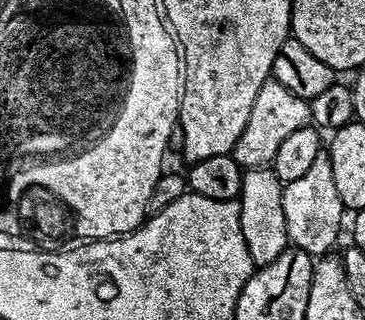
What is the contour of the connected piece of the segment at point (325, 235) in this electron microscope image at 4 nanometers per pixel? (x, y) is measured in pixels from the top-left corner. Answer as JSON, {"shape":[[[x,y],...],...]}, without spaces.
{"shape":[[[329,153],[318,154],[308,172],[304,172],[304,176],[283,185],[282,207],[286,231],[290,242],[297,249],[312,256],[326,256],[333,251],[330,249],[342,230],[344,207],[340,200],[340,192],[336,192],[336,180],[332,176],[332,160]]]}

